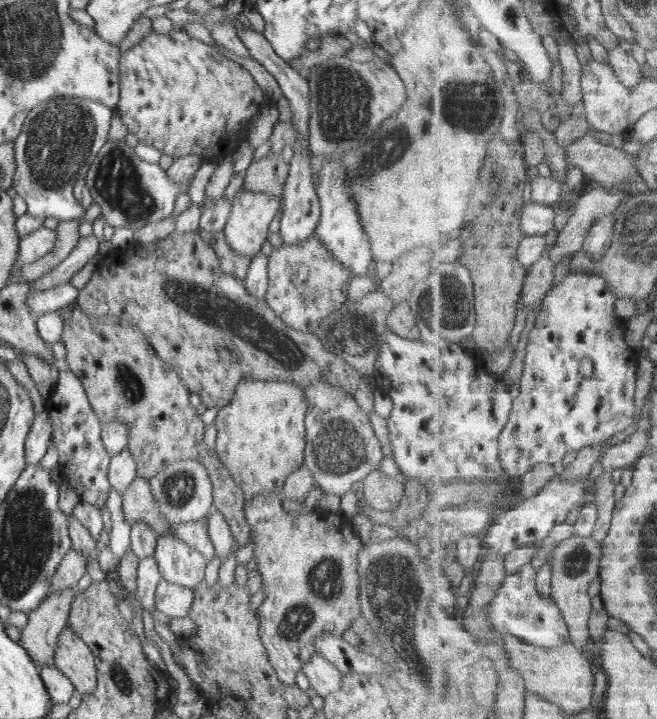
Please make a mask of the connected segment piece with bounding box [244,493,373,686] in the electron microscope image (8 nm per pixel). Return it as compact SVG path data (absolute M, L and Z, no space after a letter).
M257 493L254 498L247 500L244 512L245 519L249 522L252 534L254 534L254 536L252 536L252 541L254 543L254 560L257 562L256 570L263 578L262 590L265 592L265 599L258 608L258 614L260 615L259 635L263 646L266 647L269 663L276 671L277 677L284 684L294 686L296 675L302 670L303 664L309 660L309 657L316 654L313 640L317 637L317 634L322 632L342 636L342 634L350 628L355 618L361 614L360 603L358 603L358 586L360 586L360 577L358 577L358 571L356 571L358 570L358 552L360 552L360 549L364 547L366 541L371 539L373 524L360 524L359 526L356 526L355 524L348 524L348 522L344 522L344 520L342 520L341 512L331 514L328 519L321 520L320 516L317 516L316 514L303 514L293 510L285 510L283 507L283 498L278 496L277 493Z

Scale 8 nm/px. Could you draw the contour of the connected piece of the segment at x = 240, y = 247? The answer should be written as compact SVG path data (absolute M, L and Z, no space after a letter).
M241 188L232 200L230 214L222 230L226 242L240 255L253 257L260 253L262 244L268 238L268 226L278 214L281 201L277 196L265 192L250 192Z

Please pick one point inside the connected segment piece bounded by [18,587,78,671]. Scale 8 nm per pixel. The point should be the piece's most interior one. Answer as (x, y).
(39, 637)

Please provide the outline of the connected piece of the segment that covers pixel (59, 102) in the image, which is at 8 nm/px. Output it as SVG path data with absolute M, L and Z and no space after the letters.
M57 96L35 106L27 116L23 128L13 141L15 173L13 188L26 202L27 213L43 220L48 217L59 221L78 219L84 221L86 208L80 207L73 194L76 182L84 180L87 170L98 151L106 144L112 122L113 109L95 100L80 96Z

